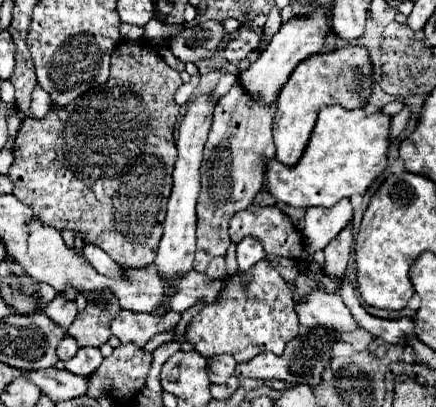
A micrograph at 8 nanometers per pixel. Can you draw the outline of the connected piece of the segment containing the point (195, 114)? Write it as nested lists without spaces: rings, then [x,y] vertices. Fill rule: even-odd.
[[[204,93],[192,99],[192,103],[188,105],[180,129],[178,129],[178,161],[174,167],[174,187],[172,187],[172,195],[168,199],[168,213],[166,213],[166,221],[164,221],[164,235],[158,247],[158,257],[156,257],[156,265],[160,275],[164,277],[166,283],[170,283],[178,273],[188,273],[192,269],[192,261],[194,261],[194,251],[196,251],[196,201],[198,201],[198,193],[200,193],[200,161],[202,161],[202,149],[206,145],[208,139],[208,131],[212,127],[212,115],[214,115],[214,107],[216,107],[218,99],[214,97],[214,93]]]

